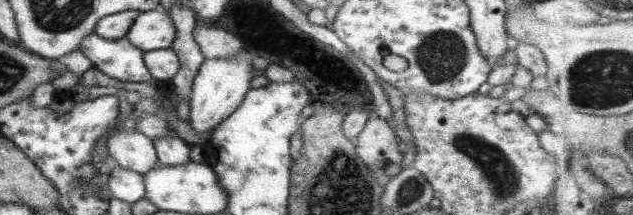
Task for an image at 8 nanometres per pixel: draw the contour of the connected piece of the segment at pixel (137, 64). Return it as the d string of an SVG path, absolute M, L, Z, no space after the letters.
M94 32L82 39L79 50L92 62L93 68L110 78L122 82L151 81L144 51L136 48L126 37L106 40Z

